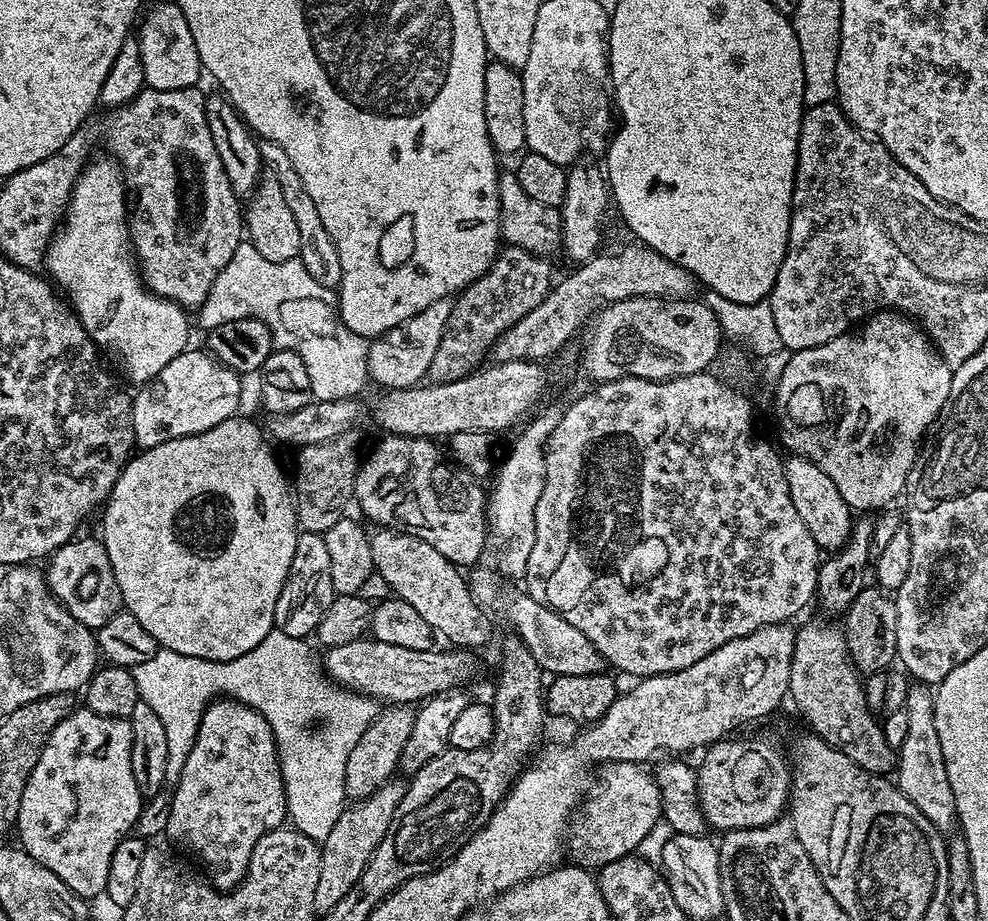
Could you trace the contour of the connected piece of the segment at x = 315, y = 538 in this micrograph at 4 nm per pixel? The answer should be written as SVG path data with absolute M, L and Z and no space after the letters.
M301 531L296 537L294 558L290 562L282 594L278 594L278 606L274 606L275 631L299 640L311 637L336 597L334 582L330 582L330 553L326 550L323 535Z

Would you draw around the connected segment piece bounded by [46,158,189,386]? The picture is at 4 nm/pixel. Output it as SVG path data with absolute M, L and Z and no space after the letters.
M93 159L84 165L84 171L76 180L72 191L66 219L48 248L46 269L48 268L47 275L54 281L55 287L63 293L67 303L79 316L82 326L88 331L88 337L96 343L96 347L105 353L113 352L136 386L143 386L156 377L158 370L162 370L166 362L178 358L178 354L189 347L189 313L165 296L149 292L148 285L144 283L130 243L130 200L126 195L124 170L115 159L107 159Z

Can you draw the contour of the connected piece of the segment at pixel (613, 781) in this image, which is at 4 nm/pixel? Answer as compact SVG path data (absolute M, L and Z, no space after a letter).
M615 762L599 769L600 785L596 788L596 796L585 802L584 813L580 821L574 824L577 865L596 870L624 856L633 855L639 849L642 838L646 838L646 834L650 834L650 830L661 823L660 788L655 775L644 770L638 764Z

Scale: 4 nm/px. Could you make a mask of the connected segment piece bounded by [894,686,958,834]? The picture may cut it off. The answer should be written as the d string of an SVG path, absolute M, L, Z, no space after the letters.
M912 686L904 700L907 733L898 749L898 759L894 765L894 780L902 794L926 814L933 826L941 834L948 834L957 827L954 790L950 790L950 778L946 778L946 762L942 758L942 742L938 742L938 726L934 726L933 693L924 686Z

